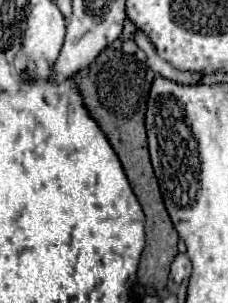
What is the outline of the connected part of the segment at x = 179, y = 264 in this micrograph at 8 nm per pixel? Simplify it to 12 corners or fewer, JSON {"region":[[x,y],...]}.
{"region":[[183,253],[171,265],[171,277],[177,285],[191,277],[189,257]]}

